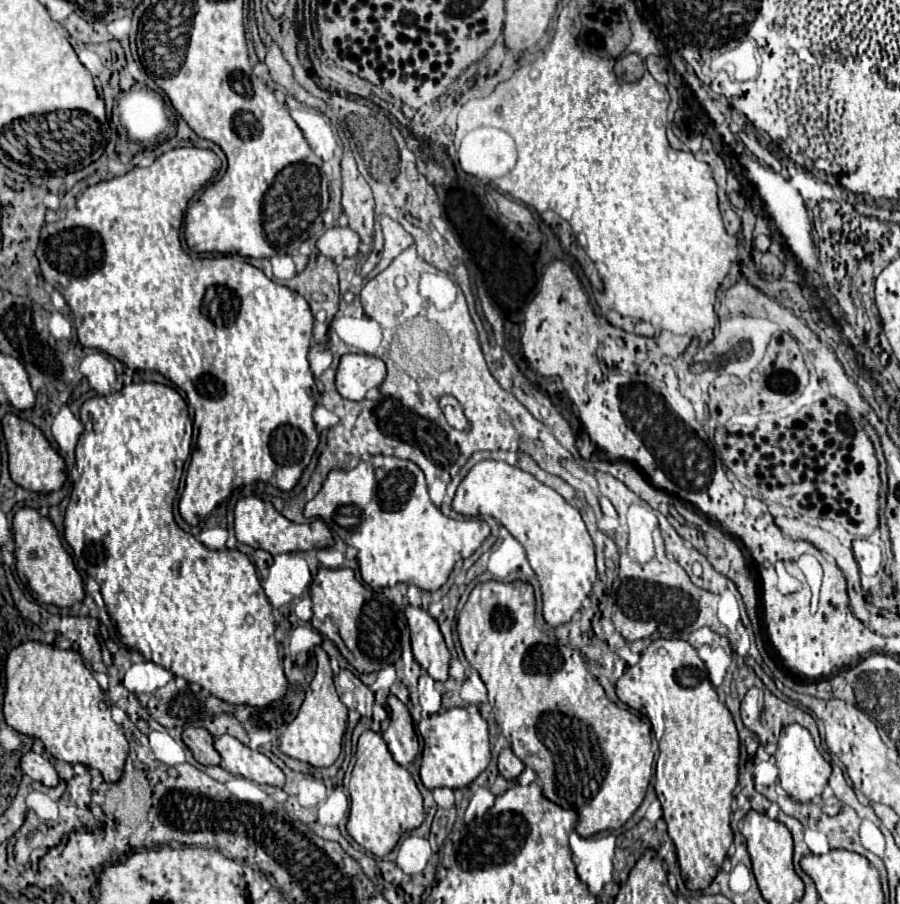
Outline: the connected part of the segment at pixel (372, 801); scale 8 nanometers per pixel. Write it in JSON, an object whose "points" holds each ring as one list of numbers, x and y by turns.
{"points":[[364,731,360,735,343,786,350,796,348,833,358,845,376,857,388,855,402,833,420,827,424,821,424,805,416,781,402,765,394,763,384,739,374,731]]}

